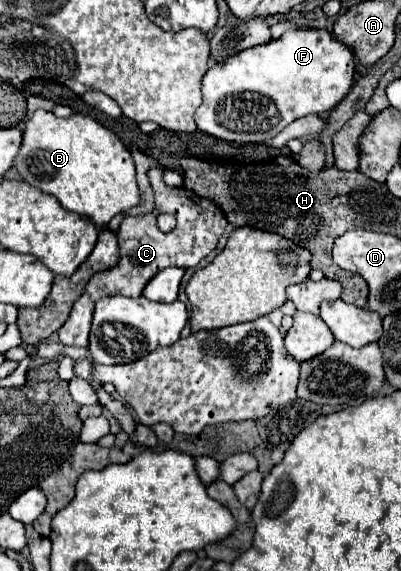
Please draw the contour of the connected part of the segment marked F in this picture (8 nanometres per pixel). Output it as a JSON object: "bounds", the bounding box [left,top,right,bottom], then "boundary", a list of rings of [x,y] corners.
{"bounds":[194,30,354,144],"boundary":[[[290,30],[278,40],[242,50],[202,78],[202,104],[194,120],[198,130],[226,142],[264,142],[268,144],[282,128],[308,114],[324,114],[344,100],[354,78],[354,54],[326,30]]]}

